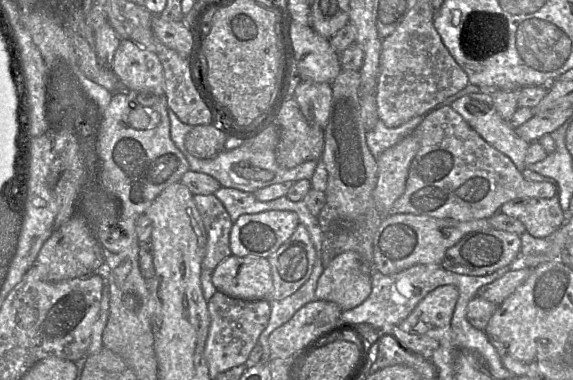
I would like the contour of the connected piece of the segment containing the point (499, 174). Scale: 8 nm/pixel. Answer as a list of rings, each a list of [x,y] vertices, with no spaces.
[[[440,106],[423,117],[422,122],[412,132],[414,136],[419,140],[419,149],[415,157],[411,161],[408,177],[406,180],[406,188],[404,193],[393,203],[389,209],[388,214],[393,215],[397,213],[411,213],[415,215],[427,215],[435,218],[451,218],[458,221],[470,221],[477,219],[488,219],[495,213],[500,211],[501,206],[513,199],[517,198],[551,198],[557,193],[557,185],[550,182],[534,182],[528,181],[523,177],[523,172],[519,171],[513,161],[487,143],[470,125],[463,119],[463,117],[457,113],[452,107]]]

